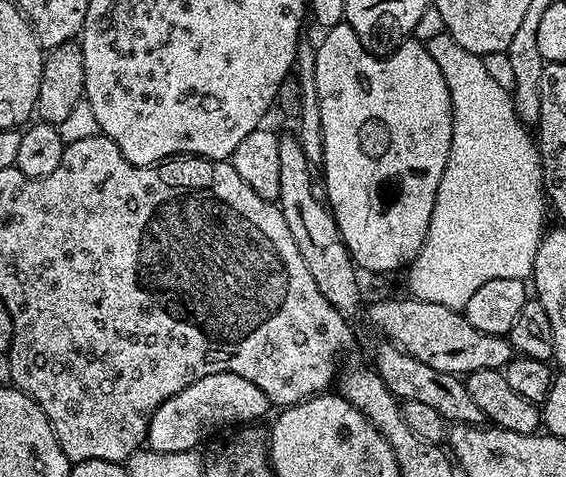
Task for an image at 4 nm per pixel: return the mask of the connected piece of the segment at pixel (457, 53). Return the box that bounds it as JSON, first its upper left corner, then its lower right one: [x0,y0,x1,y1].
[407,32,547,311]

